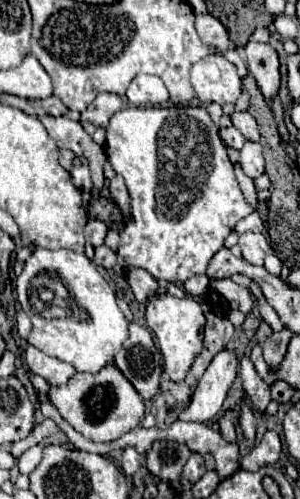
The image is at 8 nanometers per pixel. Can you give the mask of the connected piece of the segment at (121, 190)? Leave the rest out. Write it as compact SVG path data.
M115 175L109 181L109 195L115 201L115 205L123 211L123 215L129 215L129 193L127 193L127 187L123 183L123 177Z

